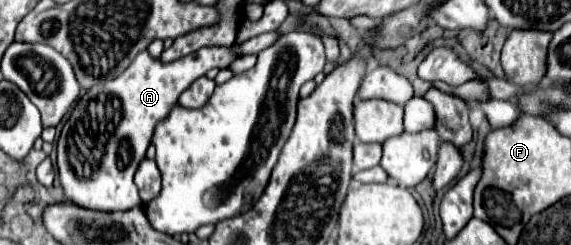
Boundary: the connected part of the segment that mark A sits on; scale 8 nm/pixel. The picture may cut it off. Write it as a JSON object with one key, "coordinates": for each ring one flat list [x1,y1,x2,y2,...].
{"coordinates":[[236,45,204,47,172,63,162,63,162,59,154,59,148,51,142,51,124,73,88,89,78,99,58,139,58,175,66,199,104,211,140,205,134,173,146,155,156,123,168,115,180,93,198,77,214,67,224,69,238,57]]}

